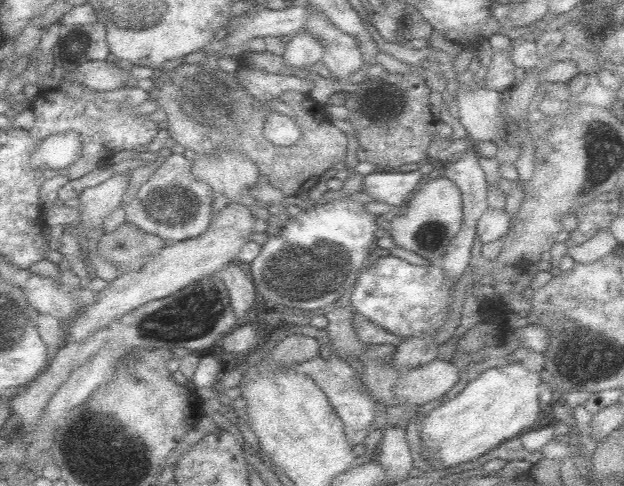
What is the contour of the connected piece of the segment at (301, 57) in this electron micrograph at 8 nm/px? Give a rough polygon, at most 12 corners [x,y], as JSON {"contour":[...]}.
{"contour":[[306,31],[292,35],[282,56],[286,71],[312,68],[325,49]]}

